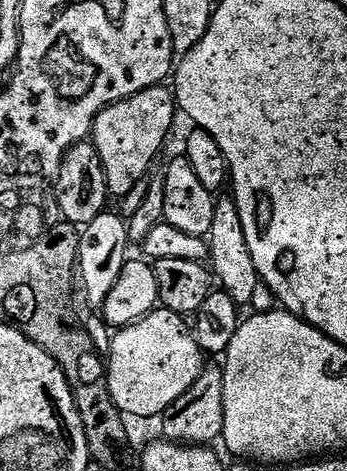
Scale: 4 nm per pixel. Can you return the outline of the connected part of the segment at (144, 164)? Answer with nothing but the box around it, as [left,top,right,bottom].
[90,87,178,198]

